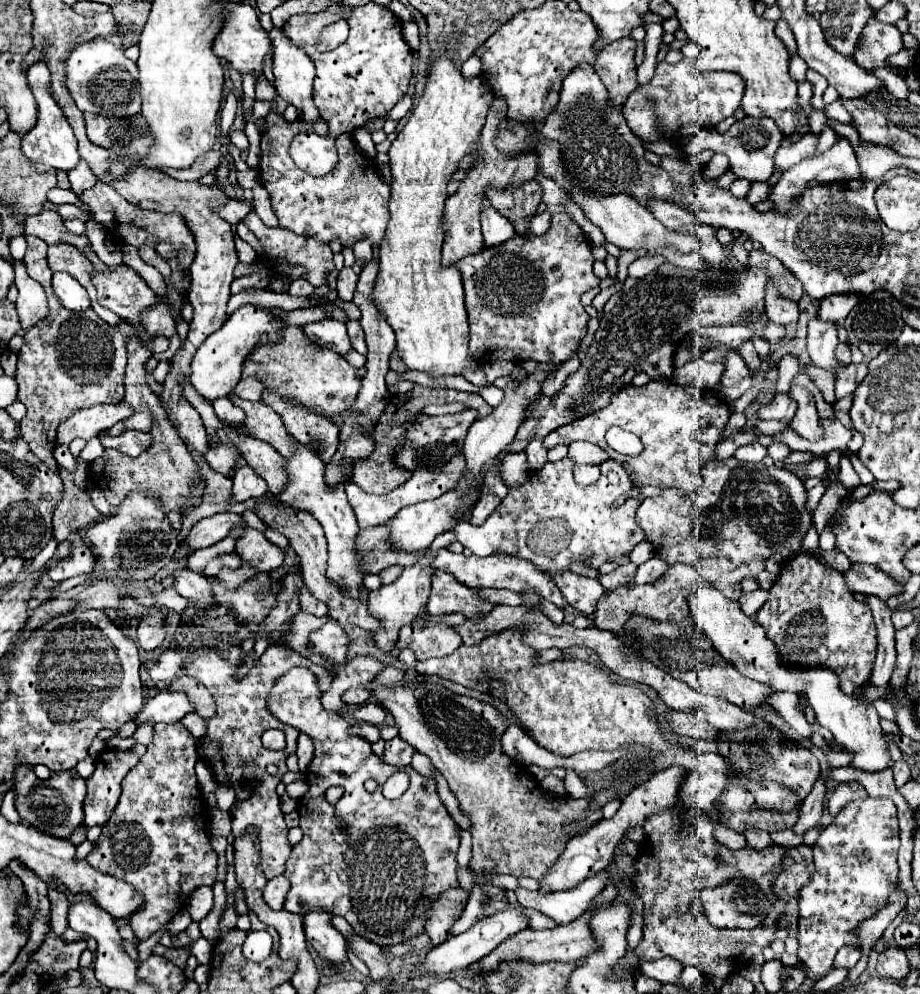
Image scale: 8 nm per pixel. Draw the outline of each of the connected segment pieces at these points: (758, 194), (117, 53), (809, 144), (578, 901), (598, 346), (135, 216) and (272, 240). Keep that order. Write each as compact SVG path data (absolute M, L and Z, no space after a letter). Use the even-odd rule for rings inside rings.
M753 184L753 186L751 186L751 192L749 192L749 196L747 196L747 200L751 200L753 204L763 202L763 200L767 200L767 192L769 192L767 184Z
M107 38L83 42L71 52L65 62L65 86L81 112L95 112L111 118L123 118L141 112L137 64L131 62L123 50Z
M807 134L795 144L781 144L777 154L775 154L775 168L773 168L773 172L775 174L783 174L785 170L795 166L803 158L809 158L815 152L815 148L817 148L817 140L819 140L817 136Z
M603 870L599 874L593 874L587 878L587 882L581 882L573 890L563 890L555 894L539 894L529 890L515 890L521 898L521 904L533 910L539 910L553 918L557 924L569 924L575 918L579 918L585 910L591 908L591 900L605 888L607 878L603 878Z
M751 250L749 264L743 268L727 268L717 280L703 276L665 276L649 272L645 278L627 278L621 288L609 298L603 310L599 330L593 344L587 348L585 360L579 370L569 374L561 392L555 398L541 396L535 410L523 420L517 436L507 452L523 452L533 438L543 438L565 426L607 406L623 386L629 386L637 372L645 372L651 380L671 378L671 358L683 334L707 326L749 326L755 324L765 312L765 290L773 284L783 298L799 302L803 296L801 282L765 250Z
M97 182L91 190L87 190L87 194L81 196L81 200L85 204L89 204L95 220L99 224L103 224L109 232L119 226L119 240L121 242L129 242L135 248L141 248L143 244L157 246L159 242L171 242L175 246L175 250L179 252L181 266L185 270L191 266L191 262L195 258L195 236L191 234L187 222L183 222L183 216L179 216L179 214L161 214L161 212L143 210L139 206L133 206L113 186L105 184L105 182Z
M249 212L243 222L247 224L247 228L257 236L257 240L261 242L267 258L275 260L275 262L287 262L287 264L295 264L295 266L303 266L303 278L309 280L313 286L325 286L327 284L327 274L333 272L335 264L333 264L333 252L329 248L329 244L323 244L311 236L297 236L289 230L283 228L267 228L261 218L255 212Z

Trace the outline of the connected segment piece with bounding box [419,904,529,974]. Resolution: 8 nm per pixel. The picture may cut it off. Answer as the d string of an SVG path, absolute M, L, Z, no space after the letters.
M507 904L505 910L489 916L489 918L483 918L481 922L473 924L467 932L463 932L459 936L453 936L453 938L445 940L441 946L433 948L427 954L425 962L419 964L419 972L423 972L423 974L431 974L431 972L433 974L445 974L445 972L451 972L451 970L457 970L457 968L467 968L475 962L479 962L483 956L487 956L491 950L495 950L503 940L507 940L509 936L513 936L513 934L517 934L517 932L521 932L529 926L529 920L523 914L523 910L525 910L523 906L513 908L511 904Z

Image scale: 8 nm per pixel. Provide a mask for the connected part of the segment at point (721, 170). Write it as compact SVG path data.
M715 154L707 166L707 172L705 176L707 178L719 178L723 176L725 172L729 172L729 162L727 162L727 156L725 154Z

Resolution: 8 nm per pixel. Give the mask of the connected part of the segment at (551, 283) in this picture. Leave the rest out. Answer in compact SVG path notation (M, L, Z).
M541 172L535 176L543 190L543 202L547 210L553 214L551 230L545 236L513 236L509 242L485 248L481 254L465 256L457 262L457 268L463 278L465 288L465 310L471 328L469 350L475 362L485 364L491 360L511 360L511 362L565 362L573 356L577 344L587 334L587 312L581 304L581 296L599 284L599 278L593 274L593 254L589 252L589 244L581 228L569 218L563 210L561 200L569 198L559 186L543 176Z

